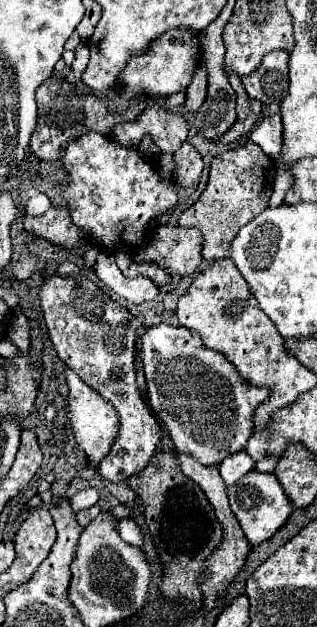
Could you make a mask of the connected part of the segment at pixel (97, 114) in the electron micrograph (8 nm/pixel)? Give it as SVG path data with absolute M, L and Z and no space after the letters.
M49 77L37 89L37 107L39 107L39 117L37 117L37 129L31 139L31 151L43 161L59 159L63 149L71 141L79 139L79 135L89 133L89 131L97 131L97 133L107 135L115 123L135 119L145 109L145 105L139 103L139 105L133 105L131 109L127 109L125 113L115 113L107 107L105 101L97 99L91 93L81 91L79 87L71 85L67 79L57 79L57 77Z

